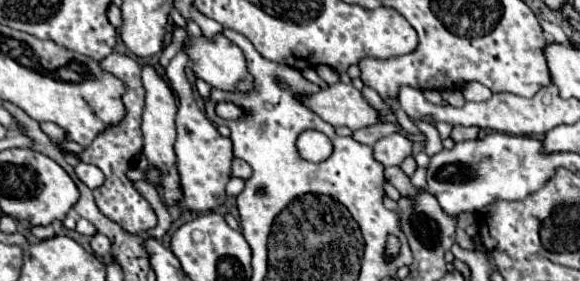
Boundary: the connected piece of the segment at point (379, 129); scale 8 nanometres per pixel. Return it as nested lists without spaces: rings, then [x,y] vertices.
[[[374,124],[374,126],[368,126],[368,128],[360,128],[360,130],[354,130],[352,138],[360,144],[368,144],[372,146],[376,140],[380,140],[382,136],[388,136],[392,132],[398,130],[398,124]]]

